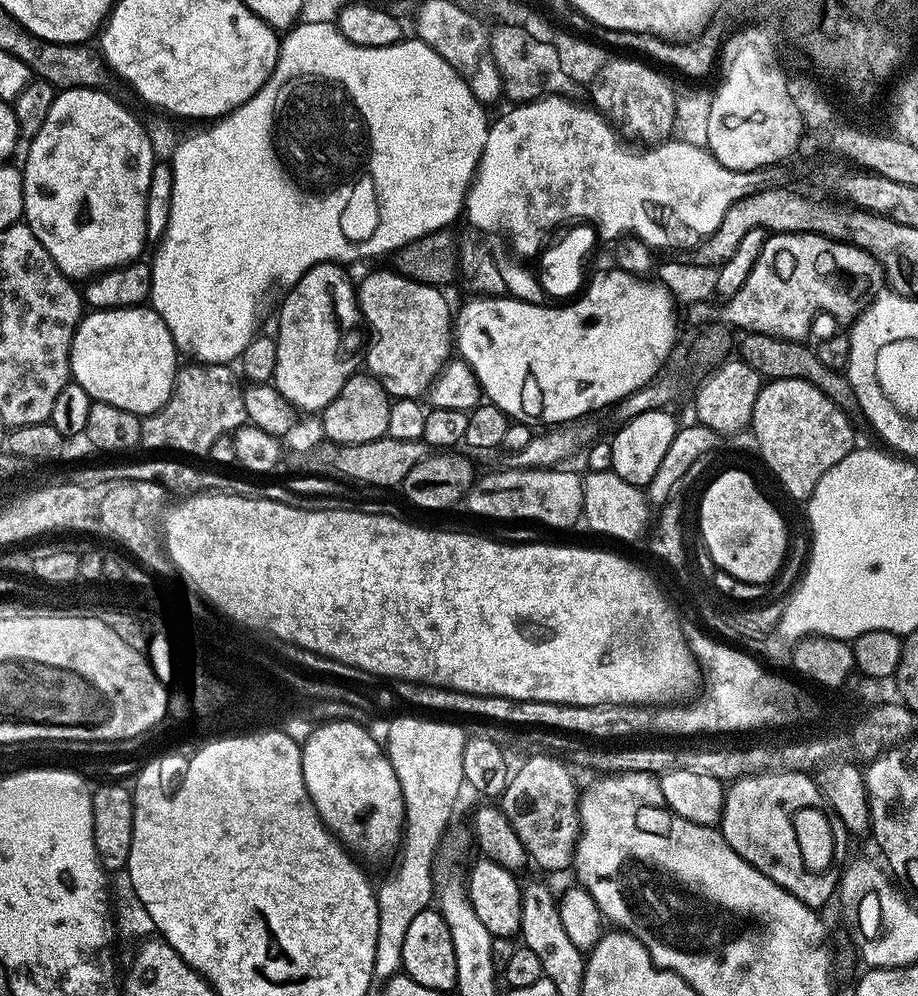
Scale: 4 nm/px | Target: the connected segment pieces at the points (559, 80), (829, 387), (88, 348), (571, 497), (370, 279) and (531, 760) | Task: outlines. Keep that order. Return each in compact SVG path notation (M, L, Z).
M499 23L490 32L492 57L498 66L503 95L512 100L511 103L528 103L541 96L561 95L573 99L581 99L583 87L578 85L563 71L560 57L553 44L545 44L534 39L522 27Z
M757 332L747 333L740 344L739 359L744 360L765 381L769 380L805 380L810 386L818 386L834 406L849 414L857 411L856 395L843 371L830 369L807 343L799 340L783 340L777 336L767 336Z
M151 306L102 308L89 311L76 328L70 350L70 376L86 390L92 402L110 402L110 406L118 406L122 410L130 410L136 416L147 418L170 398L172 387L176 385L176 359L176 343L172 340L170 330L166 330L166 322L162 322L160 315Z
M515 466L516 468L508 468L505 472L492 472L489 476L481 475L479 479L473 483L472 488L469 490L466 497L466 505L476 516L485 516L488 520L537 520L540 524L549 524L552 528L568 528L576 519L580 520L584 506L584 481L582 479L581 473L567 472L567 467L557 466L554 468L526 468L523 466Z
M395 270L372 272L358 284L363 323L372 331L367 371L392 398L420 398L454 352L454 308L435 284L414 282Z
M552 754L527 757L521 763L524 765L511 773L504 795L498 800L498 806L506 814L514 834L518 834L518 842L522 842L529 861L548 872L573 867L576 840L580 836L578 788L576 792L569 765L556 758Z

